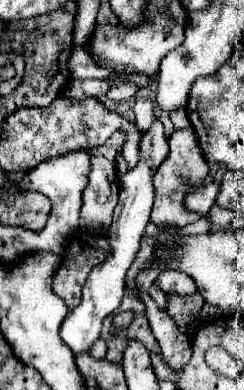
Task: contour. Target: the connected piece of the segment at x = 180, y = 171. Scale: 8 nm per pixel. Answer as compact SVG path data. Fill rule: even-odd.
M188 127L188 129L174 131L170 135L170 155L160 165L160 169L157 170L153 178L156 195L150 214L150 221L157 226L163 225L174 229L181 229L188 223L194 223L200 215L186 211L182 199L184 199L186 193L192 191L192 187L200 185L206 179L206 175L208 175L208 165L206 165L202 153L200 153L194 129ZM156 209L160 209L160 213L156 213Z

